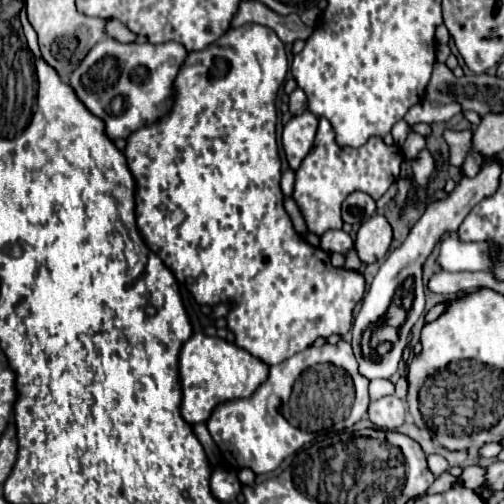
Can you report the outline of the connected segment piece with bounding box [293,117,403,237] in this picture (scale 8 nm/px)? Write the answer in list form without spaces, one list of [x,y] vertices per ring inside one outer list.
[[[321,117],[315,145],[303,159],[301,167],[295,171],[295,187],[293,187],[293,199],[305,219],[307,233],[321,237],[329,229],[341,229],[339,211],[345,197],[351,195],[353,191],[363,191],[377,201],[399,179],[401,163],[403,163],[401,147],[385,145],[381,137],[371,137],[359,149],[341,147],[335,141],[335,131],[331,123],[325,117]]]

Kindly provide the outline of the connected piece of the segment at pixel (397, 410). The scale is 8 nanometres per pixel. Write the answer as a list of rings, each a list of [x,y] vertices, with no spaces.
[[[381,397],[369,405],[369,421],[385,431],[395,431],[405,421],[405,407],[399,397]]]

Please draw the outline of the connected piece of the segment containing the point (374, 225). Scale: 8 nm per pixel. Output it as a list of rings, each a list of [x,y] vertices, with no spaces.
[[[375,215],[365,221],[355,239],[355,249],[363,263],[381,261],[387,255],[387,249],[393,239],[393,227],[385,219],[385,215]]]

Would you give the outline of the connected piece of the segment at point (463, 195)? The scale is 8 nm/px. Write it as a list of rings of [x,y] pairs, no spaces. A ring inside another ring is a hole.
[[[489,163],[487,167],[483,167],[479,171],[479,175],[475,179],[469,179],[465,175],[461,175],[461,181],[455,185],[455,189],[441,201],[435,201],[435,203],[429,203],[425,213],[421,215],[421,219],[415,223],[415,227],[409,231],[407,239],[403,241],[401,247],[397,247],[395,251],[389,253],[389,257],[383,261],[379,273],[375,275],[373,283],[371,283],[371,289],[365,293],[363,297],[363,303],[361,303],[361,309],[355,317],[355,323],[353,323],[353,339],[351,339],[351,345],[353,345],[353,353],[355,353],[355,359],[359,363],[359,373],[367,379],[375,379],[375,377],[383,377],[383,379],[389,379],[393,373],[397,373],[397,367],[399,367],[399,361],[401,361],[401,355],[403,355],[403,347],[405,347],[405,341],[407,341],[407,333],[409,329],[415,325],[415,321],[423,315],[423,309],[425,309],[425,295],[423,295],[423,283],[421,283],[421,277],[423,277],[423,263],[425,259],[431,255],[431,251],[435,249],[435,245],[449,233],[455,233],[459,229],[459,225],[463,223],[463,219],[467,217],[467,213],[473,209],[473,205],[477,205],[481,199],[489,197],[495,193],[497,189],[497,181],[499,181],[499,175],[501,175],[501,167],[497,163]],[[399,295],[399,303],[401,307],[407,311],[407,319],[405,323],[399,327],[399,339],[395,341],[393,349],[381,357],[381,361],[373,361],[369,357],[365,357],[361,353],[361,333],[377,319],[381,319],[389,307],[395,303]]]

